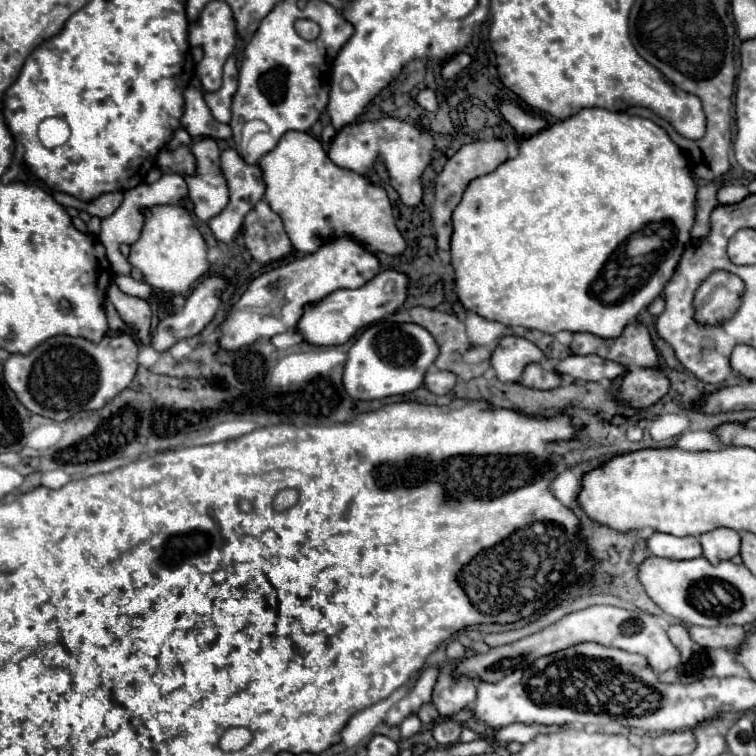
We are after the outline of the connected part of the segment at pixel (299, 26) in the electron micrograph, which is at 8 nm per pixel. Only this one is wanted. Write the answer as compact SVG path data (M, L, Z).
M298 20L298 22L296 22L296 32L298 32L302 38L306 38L306 40L314 40L314 38L318 36L320 28L318 28L318 24L312 22L312 20Z

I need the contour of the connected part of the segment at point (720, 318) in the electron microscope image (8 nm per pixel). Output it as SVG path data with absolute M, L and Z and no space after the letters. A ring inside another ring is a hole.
M714 272L698 288L694 298L696 320L706 320L708 324L720 324L728 320L742 298L742 280L730 272Z

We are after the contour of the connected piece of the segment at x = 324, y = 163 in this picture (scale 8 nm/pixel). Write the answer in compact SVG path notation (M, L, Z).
M286 132L282 140L276 144L274 150L262 156L262 170L264 170L264 182L266 182L266 202L278 216L282 216L284 228L292 240L292 246L298 252L310 254L318 250L322 244L350 234L354 240L362 242L372 252L384 252L390 256L400 256L406 250L406 242L402 234L398 232L394 218L392 218L392 206L388 200L388 194L382 186L374 184L368 176L362 176L354 170L346 170L336 166L326 150L322 148L320 140L316 140L308 132Z

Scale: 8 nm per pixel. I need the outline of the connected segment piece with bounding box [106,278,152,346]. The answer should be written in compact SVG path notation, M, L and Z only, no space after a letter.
M114 278L108 286L108 292L106 292L106 298L116 306L118 314L122 316L122 320L126 324L130 324L134 330L136 330L136 338L148 346L150 344L150 316L152 316L152 310L150 306L140 300L140 298L132 298L132 296L126 296L120 292L120 288L116 286Z

